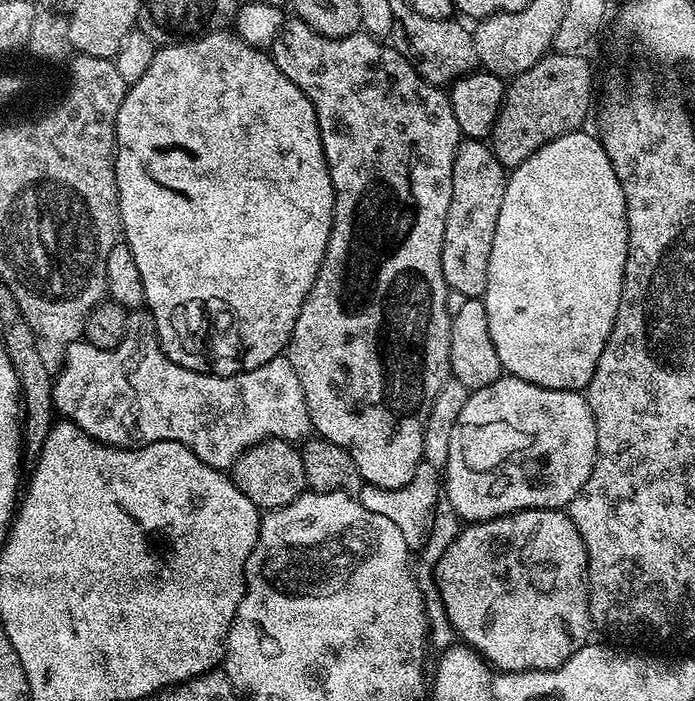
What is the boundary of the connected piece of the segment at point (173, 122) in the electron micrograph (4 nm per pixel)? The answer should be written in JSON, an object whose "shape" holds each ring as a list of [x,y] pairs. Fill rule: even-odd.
{"shape":[[[227,31],[211,32],[209,36],[202,36],[198,40],[161,47],[154,62],[150,62],[150,70],[146,70],[146,74],[142,74],[138,82],[130,85],[118,110],[116,181],[122,236],[130,246],[130,254],[134,254],[134,266],[138,266],[138,274],[142,274],[144,304],[147,311],[152,313],[152,321],[156,323],[156,337],[160,340],[161,350],[171,357],[177,355],[176,338],[183,338],[186,326],[190,324],[190,300],[198,300],[200,312],[212,314],[216,334],[228,330],[236,330],[240,334],[240,338],[230,338],[230,346],[234,344],[234,348],[238,348],[232,350],[232,358],[218,360],[210,365],[215,375],[233,376],[235,372],[249,372],[258,366],[266,366],[266,362],[281,355],[292,337],[294,322],[298,322],[302,302],[306,302],[306,294],[310,294],[314,278],[320,272],[322,258],[326,254],[326,246],[332,233],[332,211],[336,205],[336,195],[328,173],[328,163],[324,157],[320,127],[316,121],[312,100],[306,98],[306,94],[302,94],[302,90],[298,90],[298,86],[294,86],[294,82],[290,82],[290,78],[286,78],[282,70],[278,70],[271,55],[267,51],[251,48],[246,42],[242,42],[239,36]]]}

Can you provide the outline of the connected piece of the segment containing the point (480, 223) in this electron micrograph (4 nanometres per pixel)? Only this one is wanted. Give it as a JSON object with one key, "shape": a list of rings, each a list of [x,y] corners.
{"shape":[[[461,139],[454,158],[450,210],[446,210],[446,230],[442,238],[442,274],[449,289],[455,295],[457,292],[457,297],[480,298],[486,290],[490,250],[494,246],[494,230],[498,226],[498,210],[502,206],[505,183],[506,169],[500,165],[489,145],[484,140]]]}

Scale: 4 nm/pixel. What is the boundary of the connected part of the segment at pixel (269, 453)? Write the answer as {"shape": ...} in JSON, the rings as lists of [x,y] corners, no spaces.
{"shape":[[[259,440],[241,454],[230,469],[230,479],[254,506],[261,510],[284,508],[306,490],[306,473],[303,469],[301,449],[286,440]]]}

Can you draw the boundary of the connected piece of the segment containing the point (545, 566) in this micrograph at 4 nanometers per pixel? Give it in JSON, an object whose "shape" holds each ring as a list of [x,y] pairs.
{"shape":[[[531,508],[521,512],[512,512],[508,516],[499,516],[493,520],[481,520],[461,527],[450,542],[450,546],[441,554],[434,567],[438,599],[444,605],[445,612],[455,635],[469,648],[476,649],[491,667],[501,672],[545,672],[551,668],[561,668],[572,655],[589,643],[588,631],[593,631],[592,611],[588,609],[588,555],[582,542],[582,534],[574,526],[567,511],[555,508]]]}

